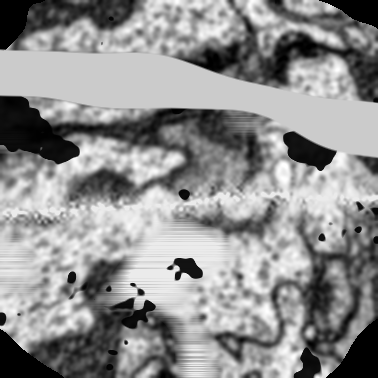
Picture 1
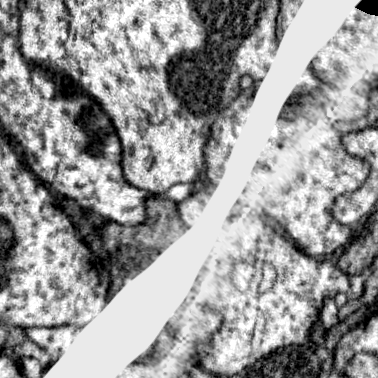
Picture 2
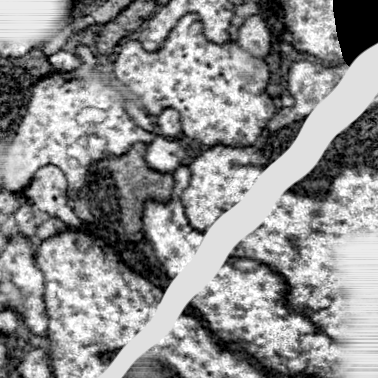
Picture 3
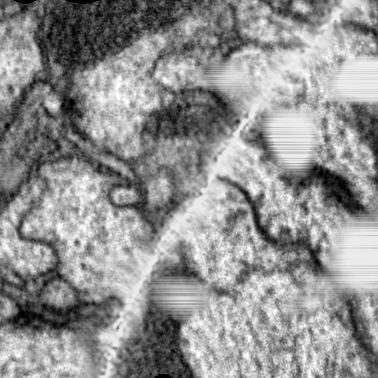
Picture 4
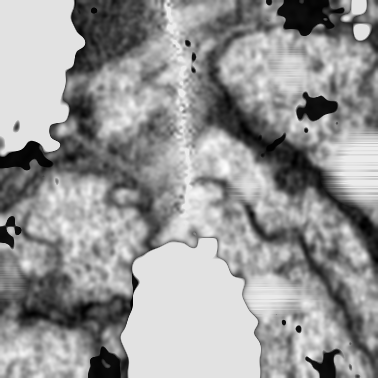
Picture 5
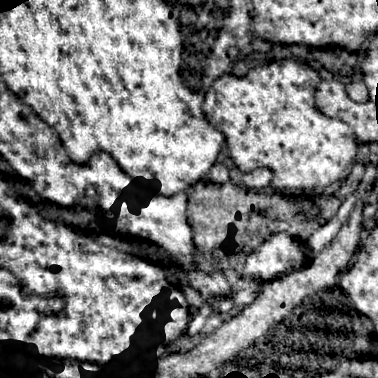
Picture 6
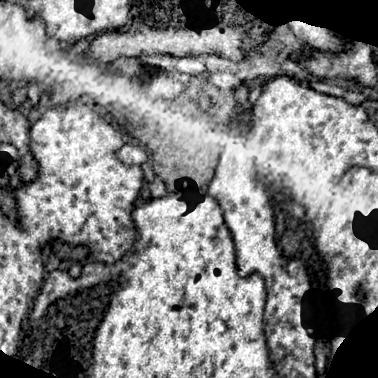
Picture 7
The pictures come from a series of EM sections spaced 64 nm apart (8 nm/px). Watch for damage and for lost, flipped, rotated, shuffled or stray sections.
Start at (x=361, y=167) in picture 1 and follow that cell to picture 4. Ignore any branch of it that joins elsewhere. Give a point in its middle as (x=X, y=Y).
(x=111, y=103)

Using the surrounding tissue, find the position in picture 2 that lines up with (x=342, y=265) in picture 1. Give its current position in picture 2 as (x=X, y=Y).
(x=357, y=272)

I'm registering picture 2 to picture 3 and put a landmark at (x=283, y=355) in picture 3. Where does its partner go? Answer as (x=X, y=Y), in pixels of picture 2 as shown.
(x=12, y=108)

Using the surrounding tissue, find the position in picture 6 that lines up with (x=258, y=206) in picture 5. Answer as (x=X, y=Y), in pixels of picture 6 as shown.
(x=116, y=177)

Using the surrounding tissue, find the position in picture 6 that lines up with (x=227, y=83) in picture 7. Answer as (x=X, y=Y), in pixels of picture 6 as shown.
(x=219, y=297)

